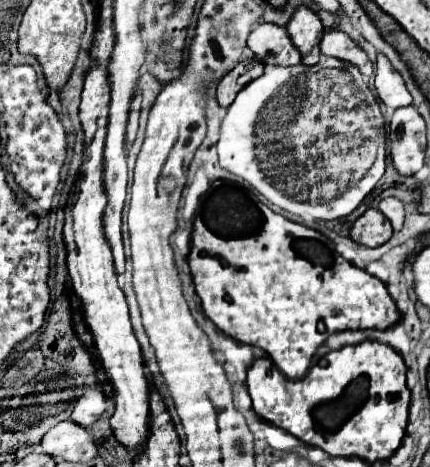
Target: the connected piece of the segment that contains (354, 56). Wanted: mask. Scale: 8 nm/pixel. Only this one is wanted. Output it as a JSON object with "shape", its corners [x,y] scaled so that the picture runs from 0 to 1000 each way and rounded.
{"shape":[[[763,64],[744,86],[744,107],[758,120],[781,120],[791,128],[819,133],[847,163],[865,163],[870,154],[870,137],[856,128],[851,111],[795,64]]]}

